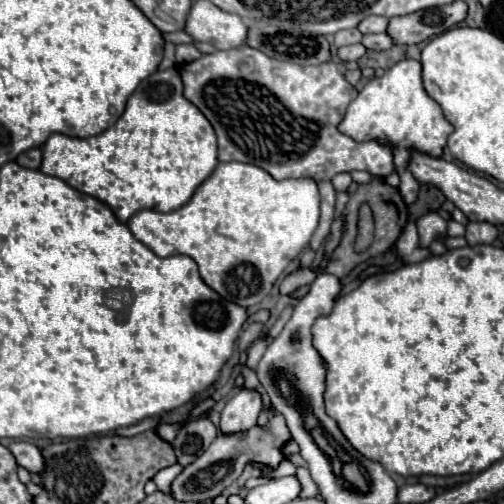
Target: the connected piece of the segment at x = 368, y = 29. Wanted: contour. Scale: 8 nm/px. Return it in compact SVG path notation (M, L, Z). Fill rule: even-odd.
M372 15L372 17L366 17L366 19L362 19L358 23L358 31L362 35L366 35L366 33L384 33L386 31L386 25L388 25L388 19L386 17Z

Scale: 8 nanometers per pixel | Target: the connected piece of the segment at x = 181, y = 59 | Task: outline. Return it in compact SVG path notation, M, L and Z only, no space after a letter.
M186 43L186 45L176 45L176 61L178 65L184 65L184 63L190 63L194 59L198 59L202 53L192 45L192 43Z

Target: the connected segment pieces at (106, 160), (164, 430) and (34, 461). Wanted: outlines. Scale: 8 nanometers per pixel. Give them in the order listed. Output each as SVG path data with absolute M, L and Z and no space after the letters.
M166 69L152 73L136 87L136 91L128 97L122 117L104 133L86 139L60 133L50 135L42 147L40 171L66 181L80 193L100 199L112 209L120 223L128 223L128 219L140 209L158 209L166 213L182 207L216 165L216 135L210 121L206 121L206 117L184 99L178 71Z
M162 423L156 431L160 433L160 437L162 437L162 439L166 439L168 443L172 443L180 427L182 427L182 423Z
M16 441L10 445L10 451L20 467L26 467L30 473L42 473L42 449L26 441Z

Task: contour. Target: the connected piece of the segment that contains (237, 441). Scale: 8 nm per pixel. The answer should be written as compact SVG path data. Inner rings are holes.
M280 413L272 415L268 419L268 425L264 429L260 427L252 427L244 433L234 433L234 435L218 435L212 445L206 449L206 453L202 453L202 457L198 457L198 461L190 463L184 467L184 471L172 481L170 485L170 497L182 503L204 503L214 499L216 495L220 495L232 481L236 481L244 469L244 465L252 463L252 461L260 461L266 465L276 467L284 457L280 451L280 445L290 439L290 431L284 423L284 417Z

